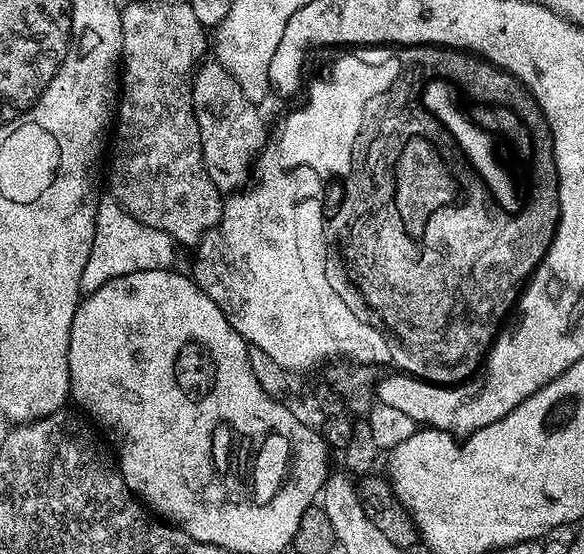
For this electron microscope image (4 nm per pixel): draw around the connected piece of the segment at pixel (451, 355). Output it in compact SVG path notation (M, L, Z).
M409 46L409 58L405 58L413 64L423 64L423 66L435 66L439 68L439 72L451 74L453 78L457 78L471 94L475 94L477 98L485 98L485 100L495 100L495 102L503 102L511 108L515 108L519 112L519 116L531 126L531 130L537 132L537 192L535 192L535 200L531 202L531 208L527 208L523 214L513 216L511 222L501 222L501 220L493 220L493 216L485 216L483 212L465 212L465 210L455 210L455 206L451 208L439 208L439 170L447 170L451 168L459 158L461 158L461 148L457 144L453 144L449 150L445 152L437 152L433 154L431 148L425 144L425 140L419 136L419 118L417 118L417 126L409 130L409 142L403 142L401 146L393 146L389 140L389 134L379 134L373 129L373 134L365 136L363 143L365 145L365 159L353 170L353 178L343 188L343 201L339 207L330 213L331 221L327 224L327 268L325 267L325 275L328 280L338 281L338 276L347 275L347 280L355 288L339 288L339 297L353 309L358 309L359 296L363 299L365 307L371 311L369 316L370 323L374 324L383 337L387 339L387 345L391 351L390 363L396 369L408 372L414 376L420 376L422 380L432 384L457 384L466 376L472 376L475 372L475 361L480 361L487 348L489 342L493 342L500 335L501 325L507 319L510 311L515 306L515 301L521 292L521 285L535 271L535 267L543 261L547 248L551 245L551 240L555 236L555 231L559 229L559 179L557 178L557 166L555 165L555 151L553 150L553 138L551 137L551 127L543 112L539 109L539 103L531 97L530 92L508 72L501 68L495 67L493 64L487 63L486 60L474 55L468 54L463 50L453 48L445 48L442 46Z

